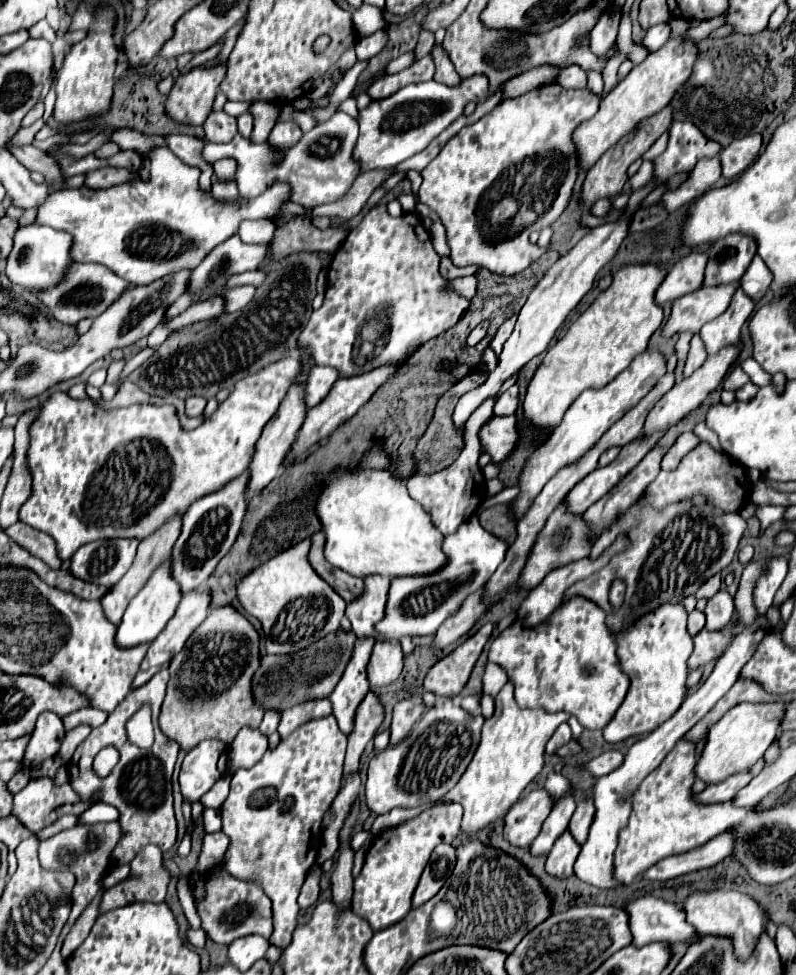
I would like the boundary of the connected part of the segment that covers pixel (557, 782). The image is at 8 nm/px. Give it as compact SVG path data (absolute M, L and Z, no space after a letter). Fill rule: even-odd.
M550 773L544 787L546 787L546 791L550 793L552 799L560 799L570 789L570 781L564 775L560 775L560 773ZM548 787L556 787L556 789L548 789Z

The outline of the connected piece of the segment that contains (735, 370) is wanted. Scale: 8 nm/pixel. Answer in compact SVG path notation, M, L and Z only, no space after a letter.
M736 363L736 365L730 369L730 373L724 377L722 387L736 391L736 389L740 389L742 385L746 385L748 381L750 381L750 377L748 377L748 375L742 371L742 367Z

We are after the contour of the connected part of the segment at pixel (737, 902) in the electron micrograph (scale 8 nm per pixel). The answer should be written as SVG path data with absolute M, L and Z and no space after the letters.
M712 891L712 893L692 893L684 901L684 909L688 915L688 923L704 935L724 935L732 939L734 957L748 959L758 943L758 935L764 933L768 923L768 911L750 895L740 891Z

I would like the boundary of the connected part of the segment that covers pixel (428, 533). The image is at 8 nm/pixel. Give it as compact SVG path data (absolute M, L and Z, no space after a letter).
M334 467L326 473L310 473L310 483L318 487L316 497L316 515L322 523L322 531L326 535L324 555L326 561L338 569L344 569L350 575L366 577L366 575L422 575L432 573L446 561L442 553L442 533L430 523L430 517L414 499L410 499L406 491L406 483L392 477L386 469L354 469L348 471L344 467Z

